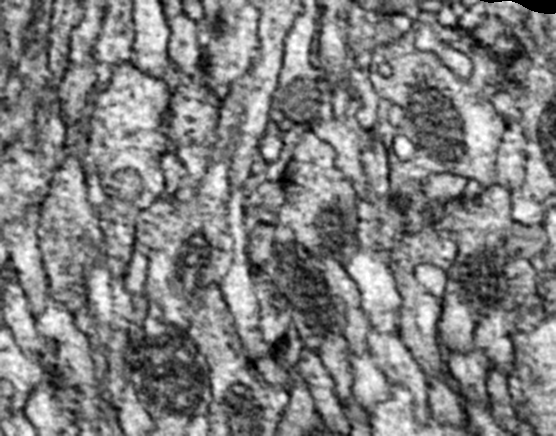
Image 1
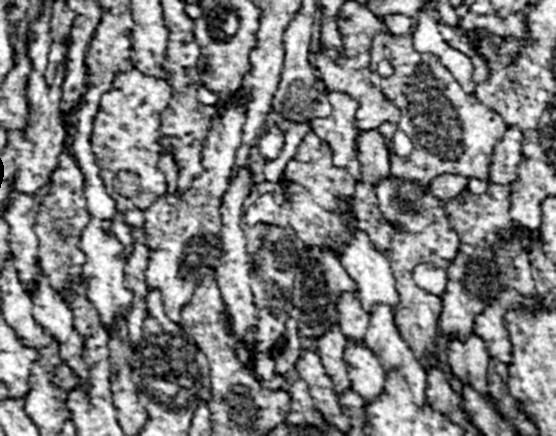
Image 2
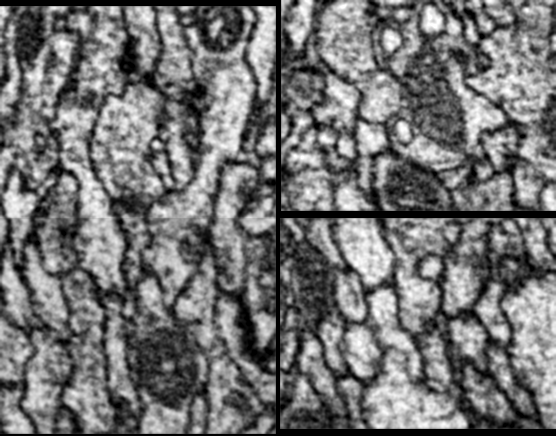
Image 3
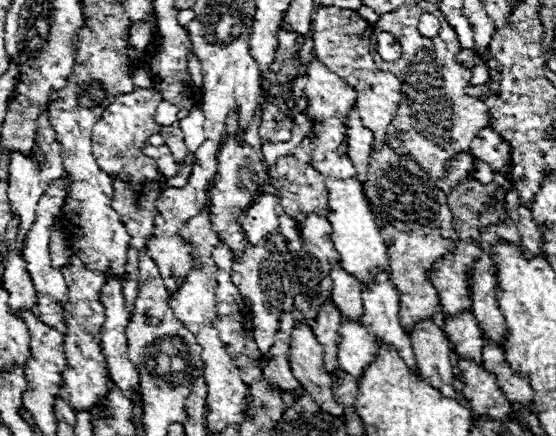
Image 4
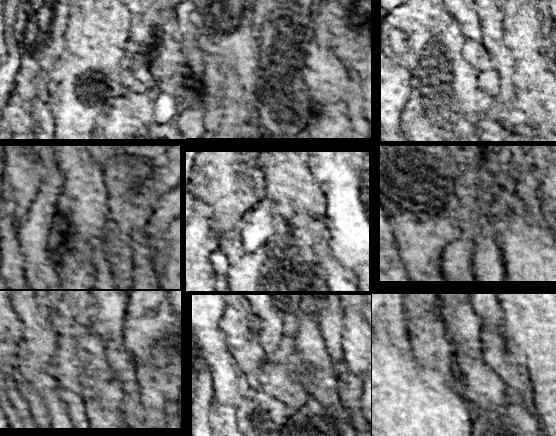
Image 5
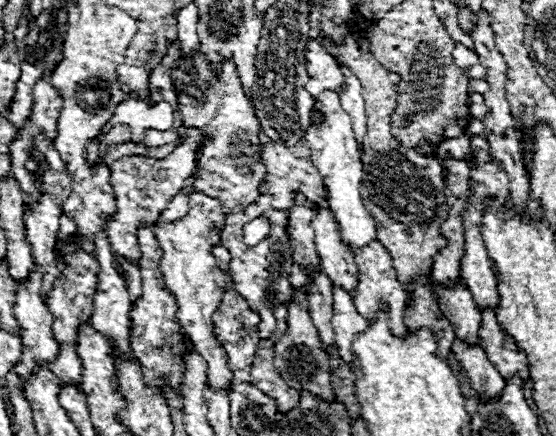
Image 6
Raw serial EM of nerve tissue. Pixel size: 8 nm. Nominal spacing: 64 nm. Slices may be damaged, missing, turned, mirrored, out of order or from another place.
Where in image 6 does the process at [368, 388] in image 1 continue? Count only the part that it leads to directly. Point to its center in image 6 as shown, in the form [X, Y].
[348, 323]

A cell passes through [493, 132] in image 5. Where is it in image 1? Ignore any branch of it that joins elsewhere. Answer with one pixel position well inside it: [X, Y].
[510, 163]

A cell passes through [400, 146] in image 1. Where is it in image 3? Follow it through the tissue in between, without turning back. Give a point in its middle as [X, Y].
[403, 130]

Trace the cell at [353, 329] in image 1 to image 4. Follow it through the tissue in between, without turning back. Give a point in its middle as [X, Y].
[346, 290]

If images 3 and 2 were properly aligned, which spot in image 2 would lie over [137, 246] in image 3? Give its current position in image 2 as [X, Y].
[139, 248]

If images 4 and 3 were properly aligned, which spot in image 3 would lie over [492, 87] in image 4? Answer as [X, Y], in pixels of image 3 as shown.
[495, 79]

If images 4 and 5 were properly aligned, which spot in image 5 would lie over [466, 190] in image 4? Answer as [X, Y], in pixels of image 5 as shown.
[475, 180]

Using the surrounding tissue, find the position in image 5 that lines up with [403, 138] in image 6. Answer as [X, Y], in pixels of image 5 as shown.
[413, 133]

